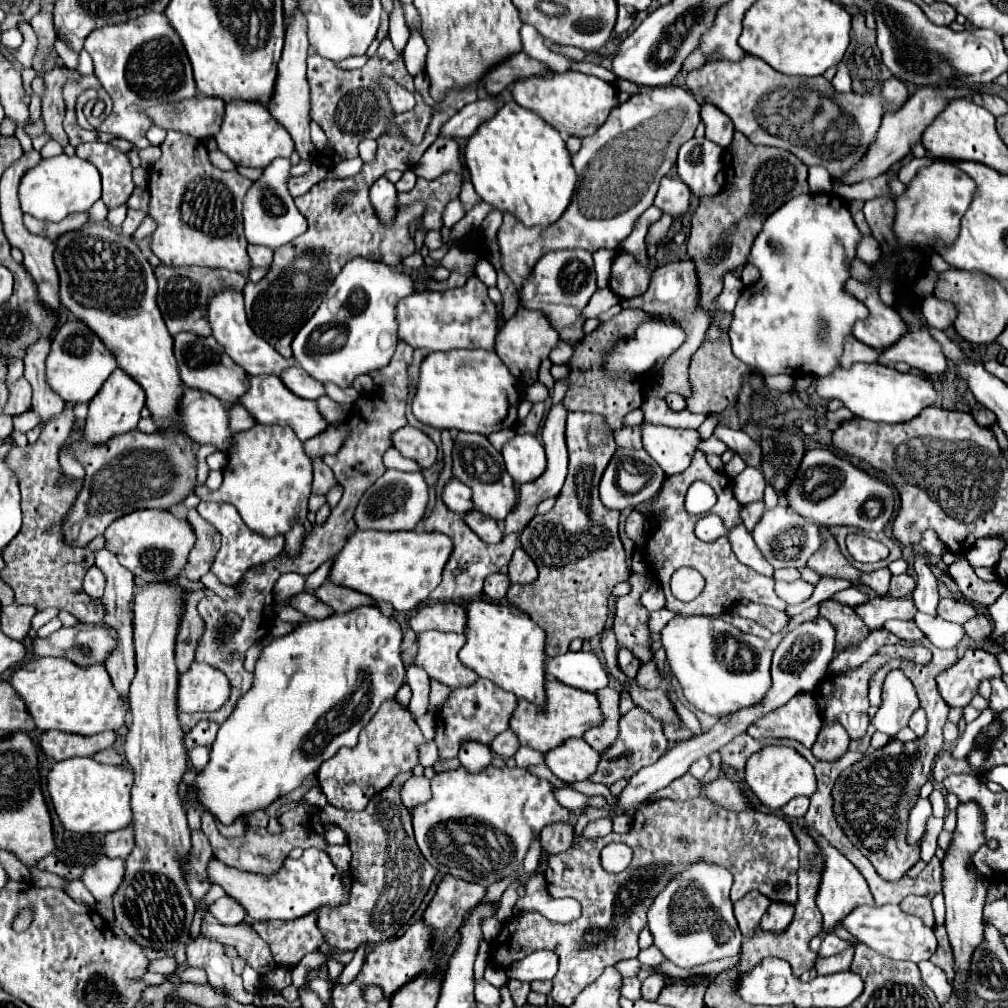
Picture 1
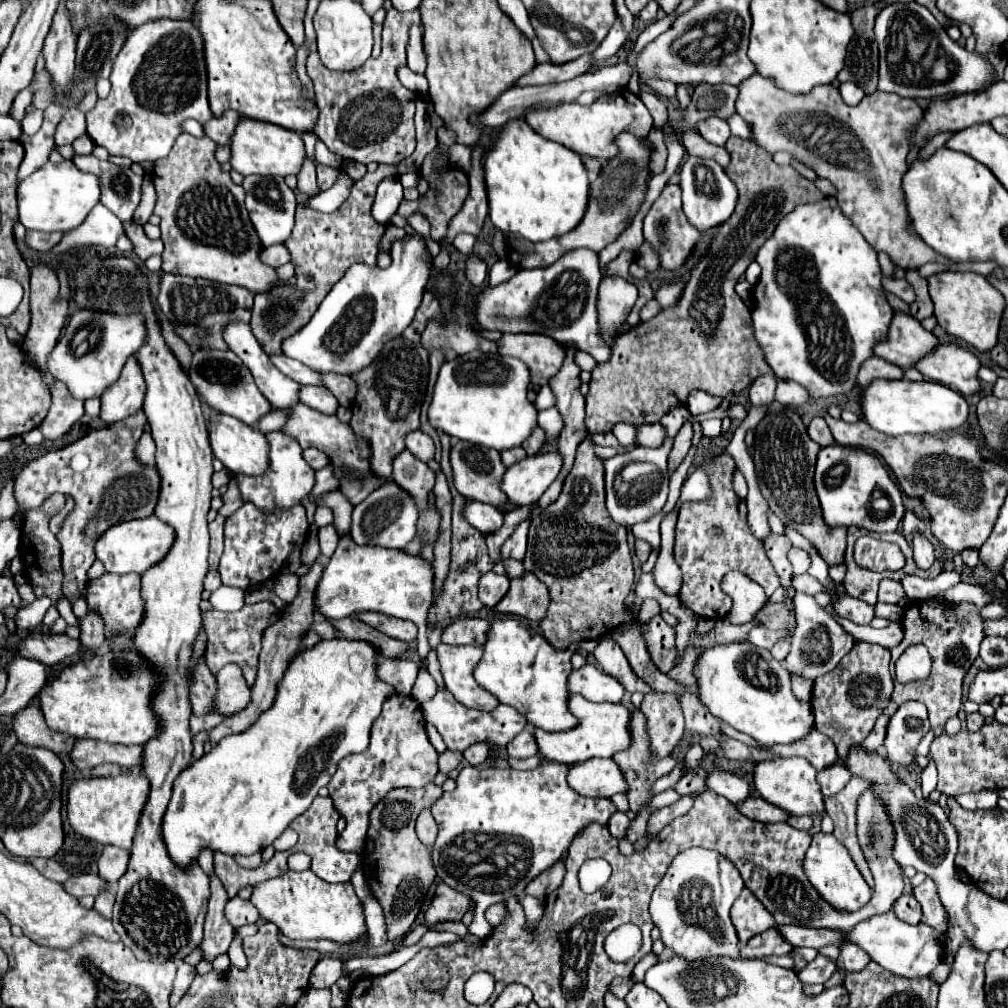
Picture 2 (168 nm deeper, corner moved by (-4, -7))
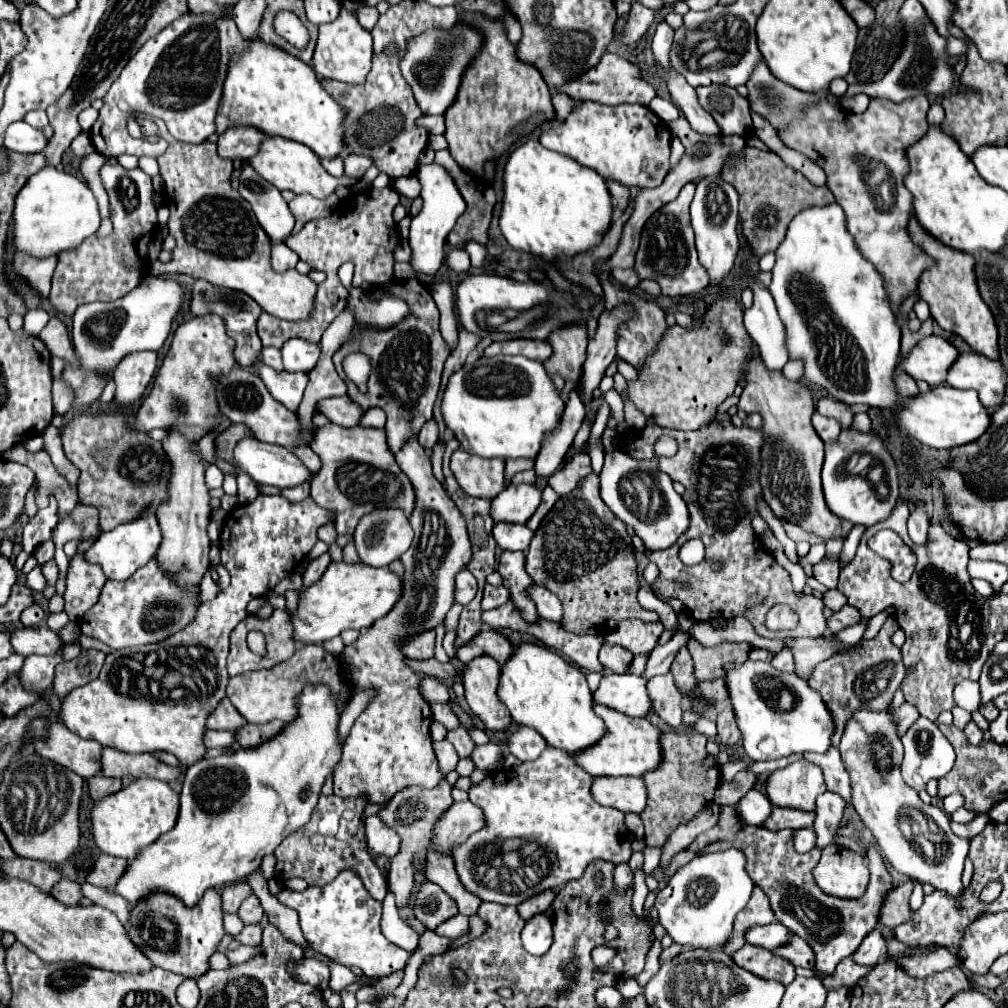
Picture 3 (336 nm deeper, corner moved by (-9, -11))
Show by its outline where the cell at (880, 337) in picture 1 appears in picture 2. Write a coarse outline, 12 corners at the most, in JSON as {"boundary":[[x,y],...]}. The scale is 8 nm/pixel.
{"boundary":[[897,312],[875,356],[907,370],[939,346]]}

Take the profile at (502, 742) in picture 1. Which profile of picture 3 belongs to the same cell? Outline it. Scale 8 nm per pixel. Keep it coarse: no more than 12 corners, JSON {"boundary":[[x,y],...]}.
{"boundary":[[522,726],[508,738],[518,760],[536,760],[548,744],[536,730]]}

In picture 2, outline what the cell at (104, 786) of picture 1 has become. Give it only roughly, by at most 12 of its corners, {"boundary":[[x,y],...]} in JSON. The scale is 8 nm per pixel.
{"boundary":[[141,772],[77,780],[77,834],[131,850],[149,780]]}

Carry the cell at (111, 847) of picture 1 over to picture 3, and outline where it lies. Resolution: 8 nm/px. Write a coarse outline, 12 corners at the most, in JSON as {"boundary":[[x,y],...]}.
{"boundary":[[100,854],[86,880],[114,888],[128,862]]}

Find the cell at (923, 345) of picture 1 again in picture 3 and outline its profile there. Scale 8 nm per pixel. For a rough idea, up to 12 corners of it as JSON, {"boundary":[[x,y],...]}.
{"boundary":[[976,352],[946,374],[952,388],[974,388],[982,406],[1002,404],[1004,368]]}

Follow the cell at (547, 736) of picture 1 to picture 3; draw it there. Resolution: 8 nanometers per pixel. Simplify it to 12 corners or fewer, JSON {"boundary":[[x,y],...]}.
{"boundary":[[594,704],[608,734],[572,754],[592,776],[642,776],[660,730]]}

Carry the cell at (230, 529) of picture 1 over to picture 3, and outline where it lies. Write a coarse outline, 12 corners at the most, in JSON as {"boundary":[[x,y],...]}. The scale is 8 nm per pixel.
{"boundary":[[328,510],[228,512],[230,586],[174,636],[110,652],[62,724],[128,754],[202,760],[228,638],[312,550]]}

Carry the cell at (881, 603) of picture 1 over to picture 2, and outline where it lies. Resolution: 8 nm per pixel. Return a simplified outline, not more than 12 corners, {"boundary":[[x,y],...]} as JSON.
{"boundary":[[839,596],[835,614],[855,624],[873,620],[873,606],[853,596]]}

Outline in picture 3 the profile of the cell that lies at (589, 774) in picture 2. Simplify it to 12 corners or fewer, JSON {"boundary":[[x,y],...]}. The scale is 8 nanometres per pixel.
{"boundary":[[594,778],[592,798],[640,814],[642,778]]}

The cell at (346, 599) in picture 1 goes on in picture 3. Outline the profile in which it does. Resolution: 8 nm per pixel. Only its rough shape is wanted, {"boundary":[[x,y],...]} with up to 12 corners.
{"boundary":[[434,630],[406,638],[400,650],[408,658],[434,656]]}

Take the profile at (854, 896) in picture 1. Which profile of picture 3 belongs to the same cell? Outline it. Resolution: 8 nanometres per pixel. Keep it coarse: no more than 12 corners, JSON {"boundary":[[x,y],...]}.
{"boundary":[[838,844],[826,846],[812,870],[830,896],[862,898],[866,860]]}

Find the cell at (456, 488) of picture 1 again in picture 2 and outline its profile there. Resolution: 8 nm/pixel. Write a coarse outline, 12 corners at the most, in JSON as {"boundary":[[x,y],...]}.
{"boundary":[[467,502],[465,518],[481,534],[503,526],[499,508]]}

